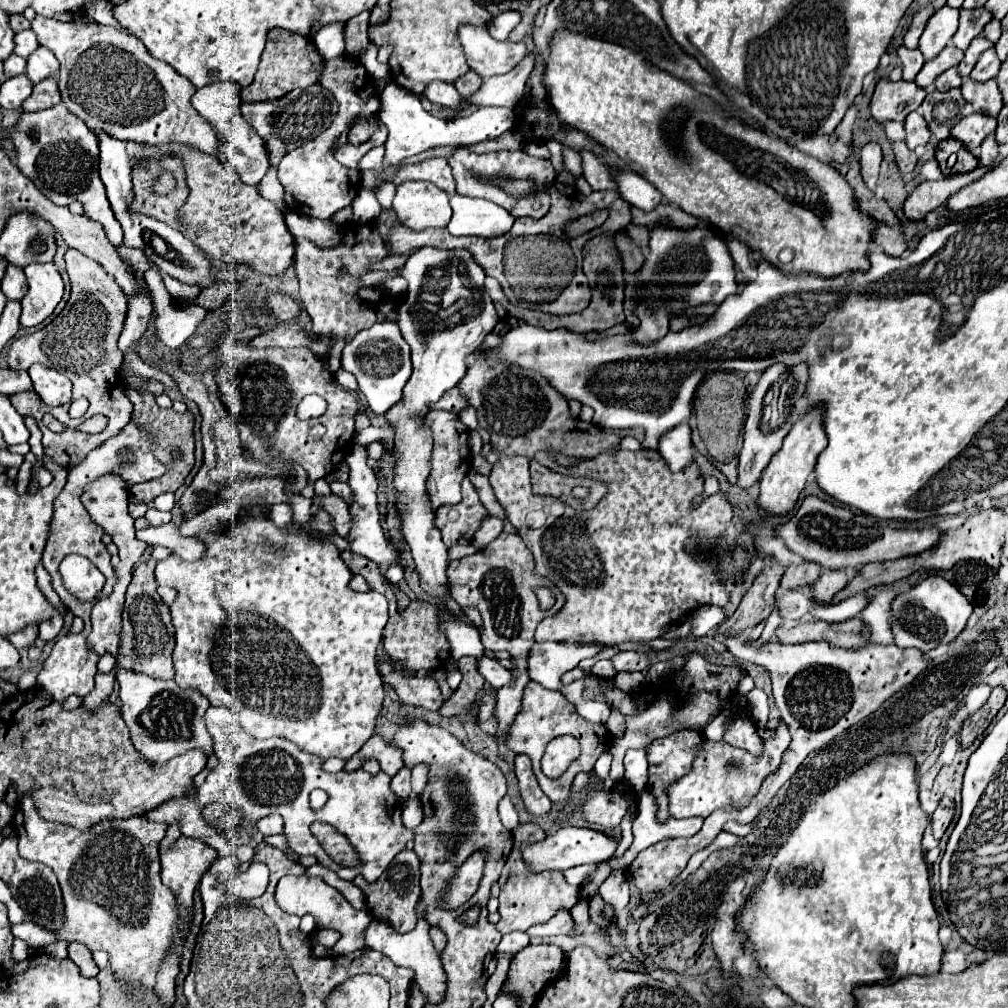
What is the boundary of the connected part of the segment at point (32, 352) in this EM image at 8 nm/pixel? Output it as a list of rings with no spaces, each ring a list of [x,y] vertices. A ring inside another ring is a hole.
[[[70,248],[64,258],[66,258],[66,270],[70,276],[70,284],[72,284],[68,304],[52,320],[54,324],[50,322],[42,330],[34,332],[30,336],[22,336],[12,342],[12,346],[8,350],[8,368],[28,370],[32,364],[42,364],[42,366],[50,366],[50,368],[54,366],[56,370],[68,374],[68,378],[72,380],[72,396],[74,398],[80,398],[80,396],[88,398],[90,406],[88,406],[86,414],[78,420],[72,420],[66,414],[66,406],[60,406],[60,408],[42,406],[40,408],[40,404],[34,404],[34,396],[30,396],[30,392],[10,396],[10,402],[18,410],[18,414],[22,414],[22,416],[32,414],[36,418],[38,428],[44,432],[42,444],[44,444],[46,454],[54,462],[58,462],[58,466],[62,466],[64,470],[70,470],[70,468],[78,466],[78,462],[82,462],[88,452],[92,452],[94,448],[102,446],[102,442],[106,442],[108,438],[122,432],[122,426],[126,426],[126,422],[130,422],[132,404],[124,396],[124,382],[118,376],[118,368],[122,364],[122,352],[116,346],[118,336],[124,328],[124,318],[126,318],[126,306],[128,306],[126,294],[122,294],[122,288],[114,282],[112,276],[108,276],[104,272],[104,268],[98,262],[86,258],[78,250]],[[44,412],[50,412],[56,420],[60,420],[64,424],[64,432],[52,434],[42,424]],[[94,414],[104,414],[108,418],[108,426],[100,434],[80,432],[78,426]]]

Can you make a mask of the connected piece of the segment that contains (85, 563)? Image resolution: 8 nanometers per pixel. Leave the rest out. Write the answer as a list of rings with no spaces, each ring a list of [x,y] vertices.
[[[66,556],[60,566],[64,586],[80,600],[94,600],[104,586],[102,572],[84,556]]]

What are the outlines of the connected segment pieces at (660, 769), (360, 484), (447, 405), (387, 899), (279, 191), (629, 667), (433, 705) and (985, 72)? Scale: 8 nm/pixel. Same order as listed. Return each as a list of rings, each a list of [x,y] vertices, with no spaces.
[[[682,730],[676,734],[670,734],[666,738],[654,740],[648,752],[648,762],[650,762],[650,778],[648,778],[648,790],[656,796],[658,800],[658,818],[666,820],[668,818],[668,808],[666,808],[666,788],[678,780],[680,776],[688,774],[692,768],[692,760],[696,748],[704,740],[704,734],[696,730]]]
[[[354,444],[350,448],[350,452],[346,454],[346,464],[350,468],[350,488],[356,490],[350,504],[348,504],[348,510],[352,514],[352,528],[346,536],[348,544],[350,544],[350,550],[356,552],[356,554],[362,554],[366,558],[370,558],[372,562],[376,564],[382,564],[382,566],[388,566],[390,562],[394,564],[398,560],[398,552],[394,550],[394,546],[390,546],[390,540],[386,538],[386,534],[382,532],[382,526],[378,522],[378,506],[376,506],[376,476],[374,472],[366,466],[366,460],[368,460],[368,452],[366,452],[366,446],[360,446],[360,444]]]
[[[454,388],[454,390],[448,390],[438,402],[434,402],[434,406],[430,406],[432,410],[450,410],[450,412],[454,412],[454,414],[458,414],[462,408],[466,408],[468,404],[464,402],[464,398],[462,398],[462,394],[458,392],[458,388]]]
[[[402,850],[376,882],[366,882],[358,876],[358,888],[366,896],[366,908],[372,918],[388,920],[396,932],[410,932],[416,926],[416,904],[420,900],[420,860],[414,850]]]
[[[270,164],[268,172],[264,174],[264,178],[258,182],[258,194],[262,194],[262,198],[266,200],[272,200],[280,210],[284,206],[284,188],[282,184],[278,182],[278,176],[276,176],[276,166]]]
[[[620,652],[610,658],[616,672],[642,672],[648,664],[646,652]]]
[[[378,658],[376,662],[380,676],[384,678],[386,684],[390,684],[396,694],[400,696],[402,702],[410,706],[420,706],[430,712],[438,712],[444,704],[442,692],[432,678],[418,678],[418,676],[408,676],[402,666],[392,664],[390,660]]]
[[[990,48],[990,50],[986,50],[986,52],[980,56],[980,60],[976,62],[974,70],[970,72],[970,78],[976,80],[976,82],[986,82],[986,80],[996,78],[998,70],[1000,70],[1000,60],[998,60],[998,56],[996,56],[996,50]]]

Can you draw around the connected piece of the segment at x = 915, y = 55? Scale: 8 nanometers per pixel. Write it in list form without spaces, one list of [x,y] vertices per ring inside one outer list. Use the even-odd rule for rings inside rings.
[[[900,46],[898,58],[902,60],[902,66],[904,66],[904,80],[912,82],[916,78],[916,74],[922,70],[922,64],[924,64],[922,52],[920,50],[908,50],[906,46]]]

